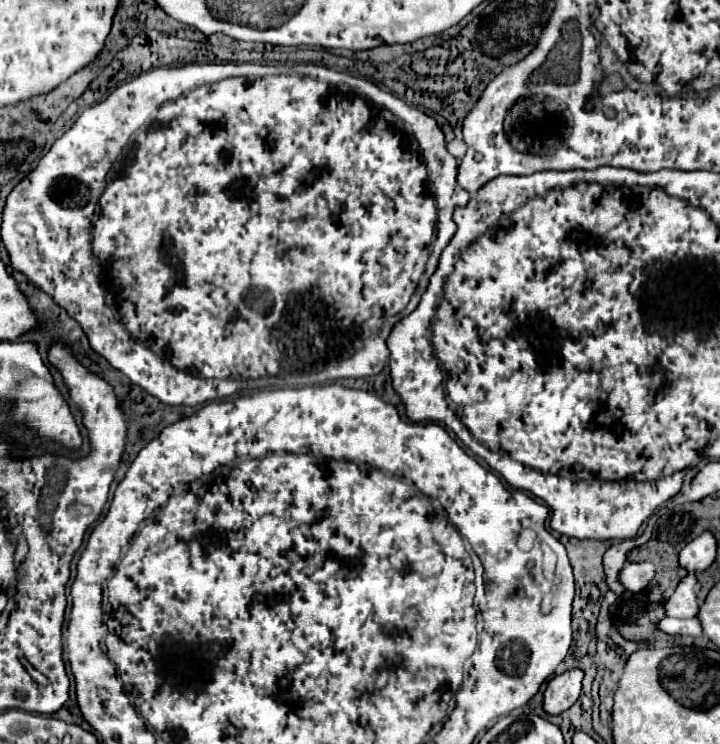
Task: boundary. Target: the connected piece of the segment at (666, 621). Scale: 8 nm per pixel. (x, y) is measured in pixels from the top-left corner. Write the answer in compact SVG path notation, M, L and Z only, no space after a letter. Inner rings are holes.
M664 617L658 623L658 627L668 635L690 635L690 637L700 637L702 635L702 625L700 625L698 617L694 617L694 619Z

